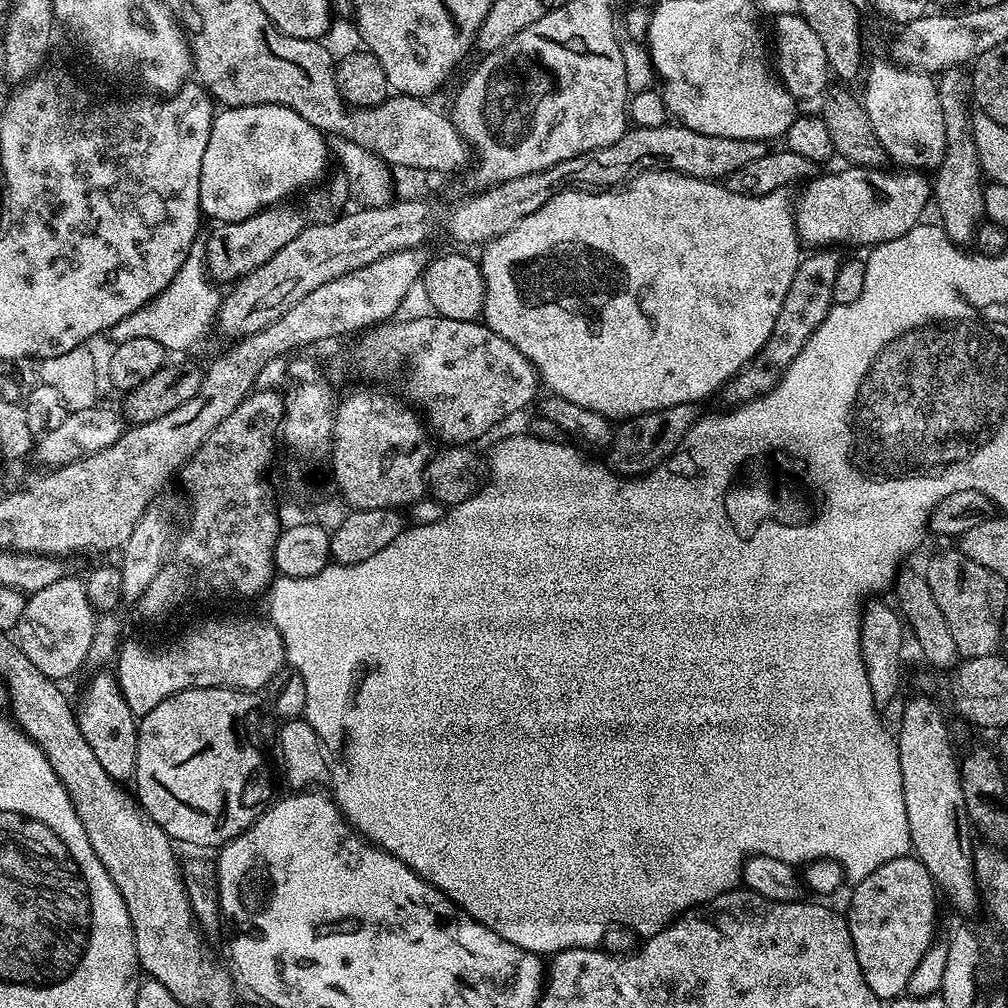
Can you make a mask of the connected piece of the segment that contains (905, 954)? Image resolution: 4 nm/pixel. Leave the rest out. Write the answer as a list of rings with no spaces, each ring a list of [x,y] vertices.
[[[909,854],[886,862],[853,888],[856,889],[852,892],[846,919],[850,938],[854,942],[854,954],[858,958],[862,978],[866,978],[866,986],[874,990],[880,1001],[891,1002],[907,989],[910,974],[914,974],[914,966],[922,962],[922,954],[926,954],[926,950],[934,942],[935,936],[932,935],[936,932],[938,885],[924,863],[916,859],[915,855]]]

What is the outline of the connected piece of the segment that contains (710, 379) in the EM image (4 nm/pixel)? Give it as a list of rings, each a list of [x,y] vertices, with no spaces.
[[[645,170],[631,177],[619,190],[560,192],[550,198],[542,210],[534,210],[534,214],[506,230],[506,234],[495,236],[483,245],[484,253],[478,256],[484,279],[483,323],[506,338],[506,342],[513,344],[535,366],[543,387],[549,388],[547,391],[551,395],[594,410],[613,421],[620,422],[679,404],[701,402],[715,392],[717,395],[733,376],[763,352],[773,337],[782,302],[786,302],[786,290],[790,290],[790,282],[794,282],[802,259],[794,204],[784,196],[787,195],[783,191],[771,192],[768,196],[747,196],[745,192],[735,192],[715,180],[699,180],[671,170]]]

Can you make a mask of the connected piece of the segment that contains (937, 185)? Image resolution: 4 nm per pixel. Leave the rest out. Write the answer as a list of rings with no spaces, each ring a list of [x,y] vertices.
[[[945,71],[939,77],[940,101],[946,122],[946,150],[939,168],[934,172],[934,204],[940,207],[938,223],[957,246],[968,246],[976,239],[976,230],[985,219],[984,184],[980,171],[980,152],[972,136],[968,108],[964,105],[964,92],[969,91],[970,80],[963,71]]]

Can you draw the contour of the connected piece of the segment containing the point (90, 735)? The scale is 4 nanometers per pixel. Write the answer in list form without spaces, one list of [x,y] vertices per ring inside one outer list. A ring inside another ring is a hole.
[[[111,671],[98,673],[85,686],[80,709],[77,707],[74,715],[82,730],[82,738],[90,742],[90,750],[94,750],[98,762],[102,762],[102,770],[106,770],[106,774],[110,774],[110,778],[114,778],[117,782],[131,781],[136,774],[138,720],[120,693],[120,683]]]

